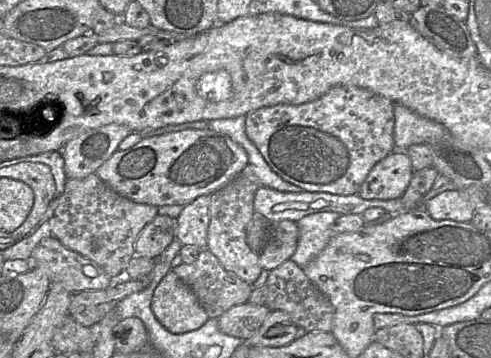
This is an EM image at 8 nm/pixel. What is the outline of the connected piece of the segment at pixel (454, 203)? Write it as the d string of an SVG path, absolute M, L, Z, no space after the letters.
M447 190L431 198L424 209L435 220L470 222L475 208L468 197L458 190Z

